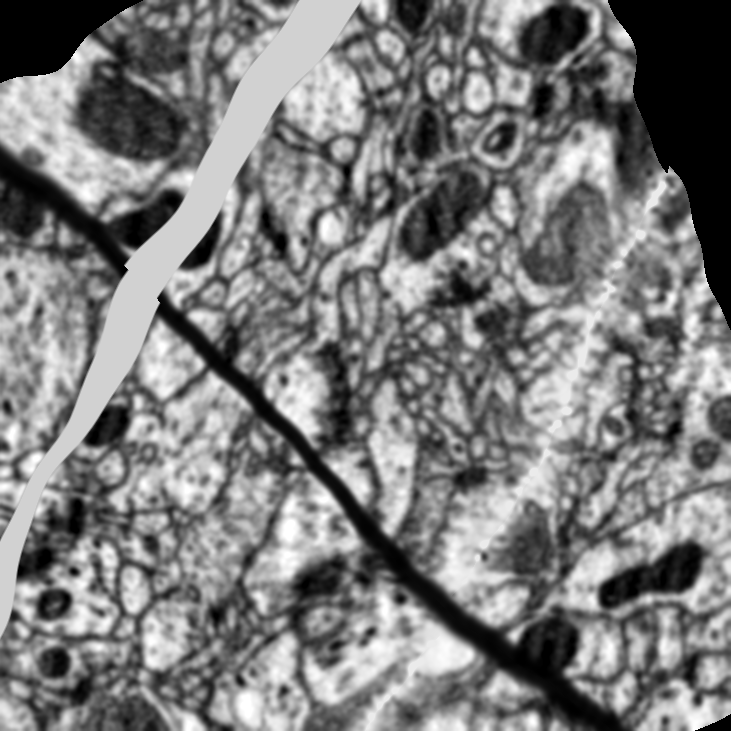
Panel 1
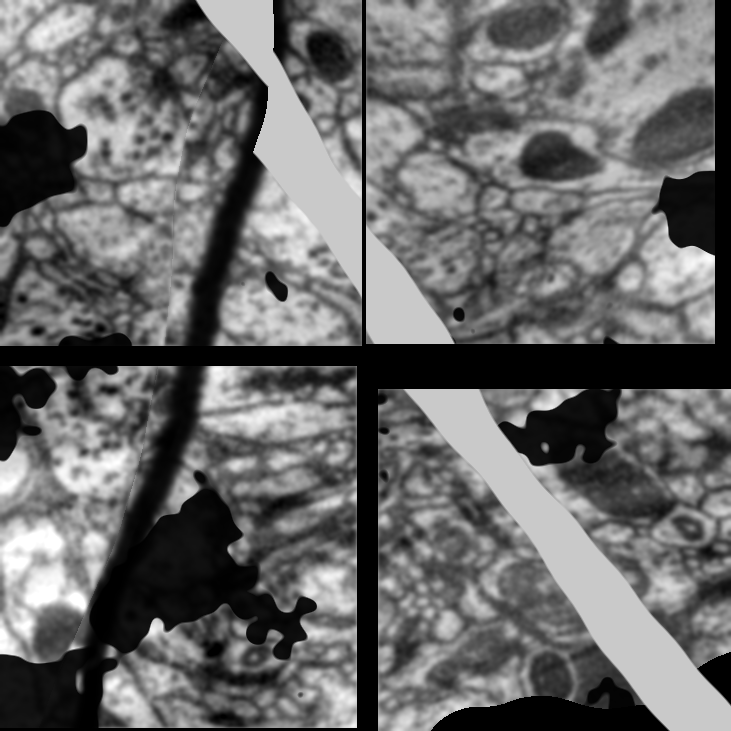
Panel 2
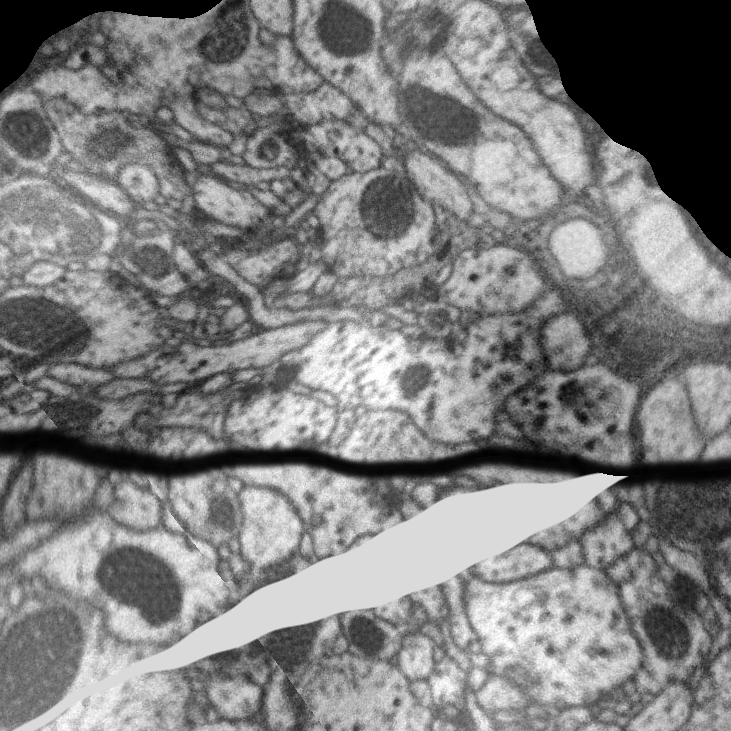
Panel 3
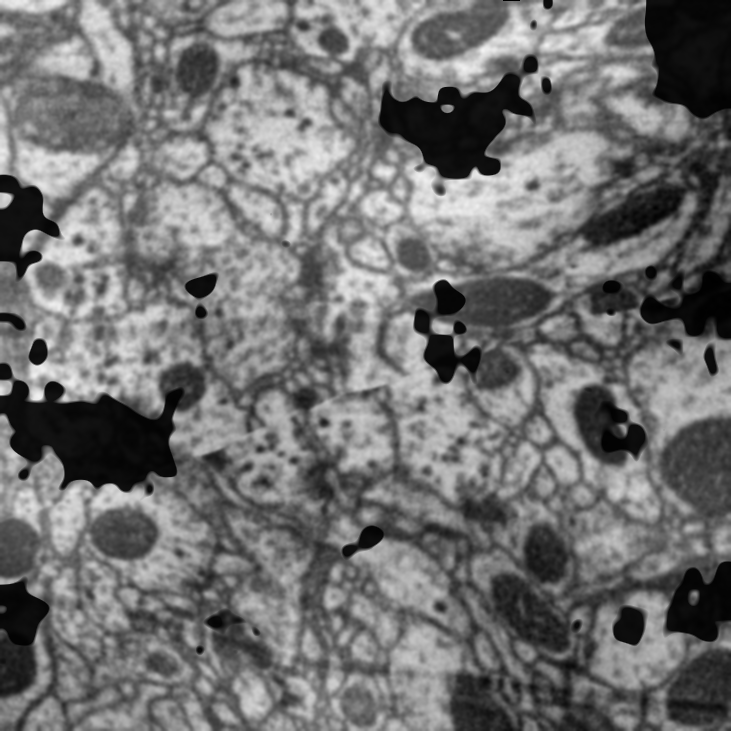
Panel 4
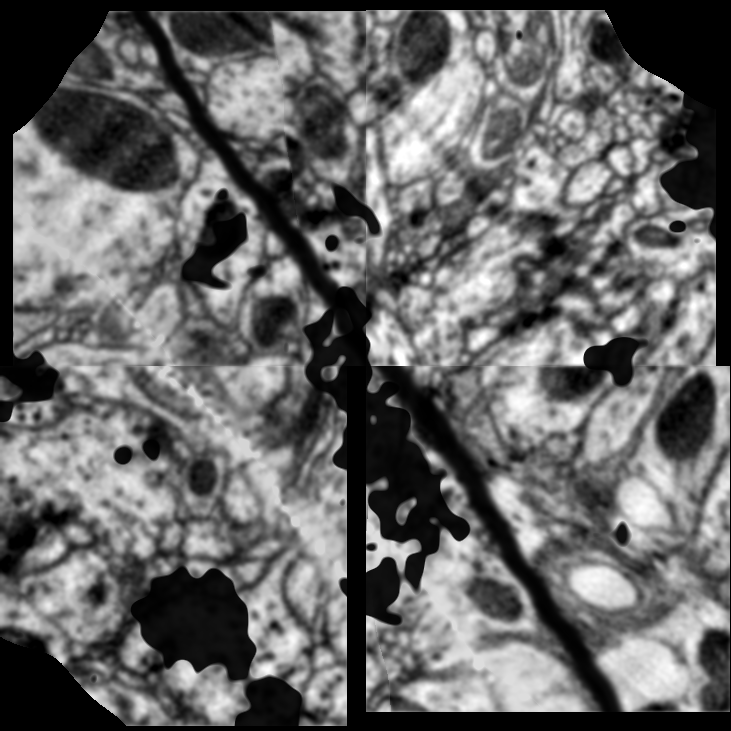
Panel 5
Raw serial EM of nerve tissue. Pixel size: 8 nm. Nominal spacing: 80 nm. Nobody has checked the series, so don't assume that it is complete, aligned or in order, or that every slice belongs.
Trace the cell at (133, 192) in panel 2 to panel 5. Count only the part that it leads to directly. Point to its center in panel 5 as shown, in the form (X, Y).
(301, 590)

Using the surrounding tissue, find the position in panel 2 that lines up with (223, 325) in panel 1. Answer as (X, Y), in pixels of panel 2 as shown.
(452, 214)

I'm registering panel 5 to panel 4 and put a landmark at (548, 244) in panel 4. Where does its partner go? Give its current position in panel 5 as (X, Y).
(94, 401)

